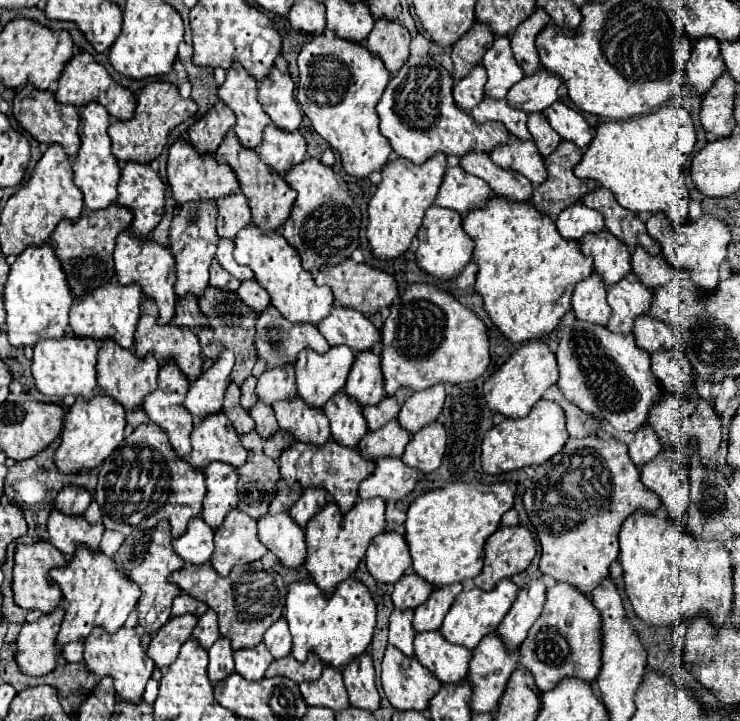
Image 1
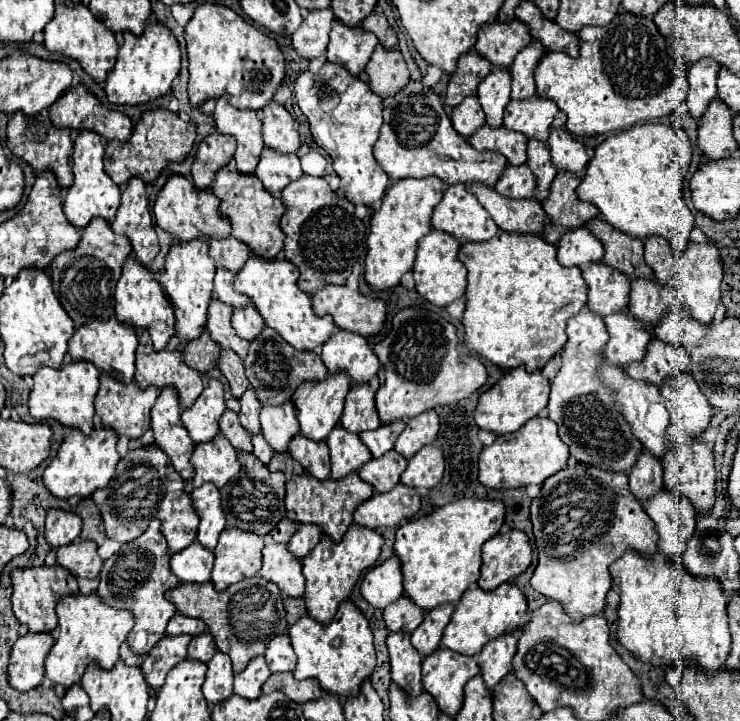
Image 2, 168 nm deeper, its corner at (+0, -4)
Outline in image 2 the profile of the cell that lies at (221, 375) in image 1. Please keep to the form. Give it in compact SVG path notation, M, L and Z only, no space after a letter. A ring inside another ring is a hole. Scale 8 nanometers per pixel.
M210 379L204 387L202 395L196 399L194 407L182 411L182 425L186 427L190 439L198 443L206 443L218 433L218 419L226 411L224 389L218 379Z

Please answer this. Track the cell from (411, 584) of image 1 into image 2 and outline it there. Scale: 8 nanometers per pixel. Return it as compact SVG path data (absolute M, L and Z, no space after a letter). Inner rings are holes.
M408 597L394 601L382 613L386 629L392 633L398 633L398 631L400 633L412 633L420 625L422 615L424 615L422 609L412 605L412 601L408 601Z

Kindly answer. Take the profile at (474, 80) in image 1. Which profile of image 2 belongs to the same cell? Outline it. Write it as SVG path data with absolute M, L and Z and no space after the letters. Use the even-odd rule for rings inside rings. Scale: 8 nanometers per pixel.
M476 95L466 97L466 101L462 101L462 105L452 109L450 119L452 119L452 127L462 137L466 137L466 139L472 137L472 133L476 133L476 129L480 129L484 125L484 111L482 111Z

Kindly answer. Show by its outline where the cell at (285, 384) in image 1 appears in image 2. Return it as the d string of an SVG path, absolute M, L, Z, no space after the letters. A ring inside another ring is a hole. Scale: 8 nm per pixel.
M292 403L276 407L262 405L260 423L262 423L262 435L274 453L286 453L288 443L300 429Z

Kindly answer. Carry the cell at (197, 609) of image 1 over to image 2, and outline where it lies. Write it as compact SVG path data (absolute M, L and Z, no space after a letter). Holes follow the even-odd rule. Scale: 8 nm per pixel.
M176 613L168 623L166 635L190 635L190 637L196 637L196 635L200 635L204 631L206 631L204 621L192 619L192 617L182 617L180 613Z

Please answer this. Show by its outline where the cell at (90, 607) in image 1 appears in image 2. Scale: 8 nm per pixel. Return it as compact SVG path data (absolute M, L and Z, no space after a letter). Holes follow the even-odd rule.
M96 593L90 595L68 595L62 597L58 607L58 631L56 631L56 643L52 651L46 657L46 677L58 687L58 691L68 691L72 685L78 685L84 669L88 665L96 665L98 669L112 669L116 661L120 659L118 649L126 641L126 635L130 633L134 621L130 611L120 611L114 607L108 607L100 601Z

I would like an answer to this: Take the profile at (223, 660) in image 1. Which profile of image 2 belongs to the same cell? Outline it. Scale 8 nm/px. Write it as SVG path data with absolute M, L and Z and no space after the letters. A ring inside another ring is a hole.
M218 651L212 657L212 661L208 663L206 681L202 685L208 705L218 705L234 695L232 693L232 679L234 679L234 671L230 665L230 657L226 653Z

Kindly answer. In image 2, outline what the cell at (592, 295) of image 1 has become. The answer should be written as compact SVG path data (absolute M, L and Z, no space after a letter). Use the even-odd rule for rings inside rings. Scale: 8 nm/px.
M584 307L576 317L568 321L566 335L568 341L562 355L562 367L552 379L550 387L548 419L558 425L560 439L568 445L570 455L578 463L600 465L602 469L616 473L628 473L634 467L644 445L634 437L618 405L614 405L614 391L598 379L598 367L602 365L600 353L608 341L604 319Z

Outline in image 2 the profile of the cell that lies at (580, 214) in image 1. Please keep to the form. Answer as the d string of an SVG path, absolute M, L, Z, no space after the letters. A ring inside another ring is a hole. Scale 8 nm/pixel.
M586 229L568 231L558 245L558 261L564 267L584 267L588 263L600 263L604 257L604 247Z

